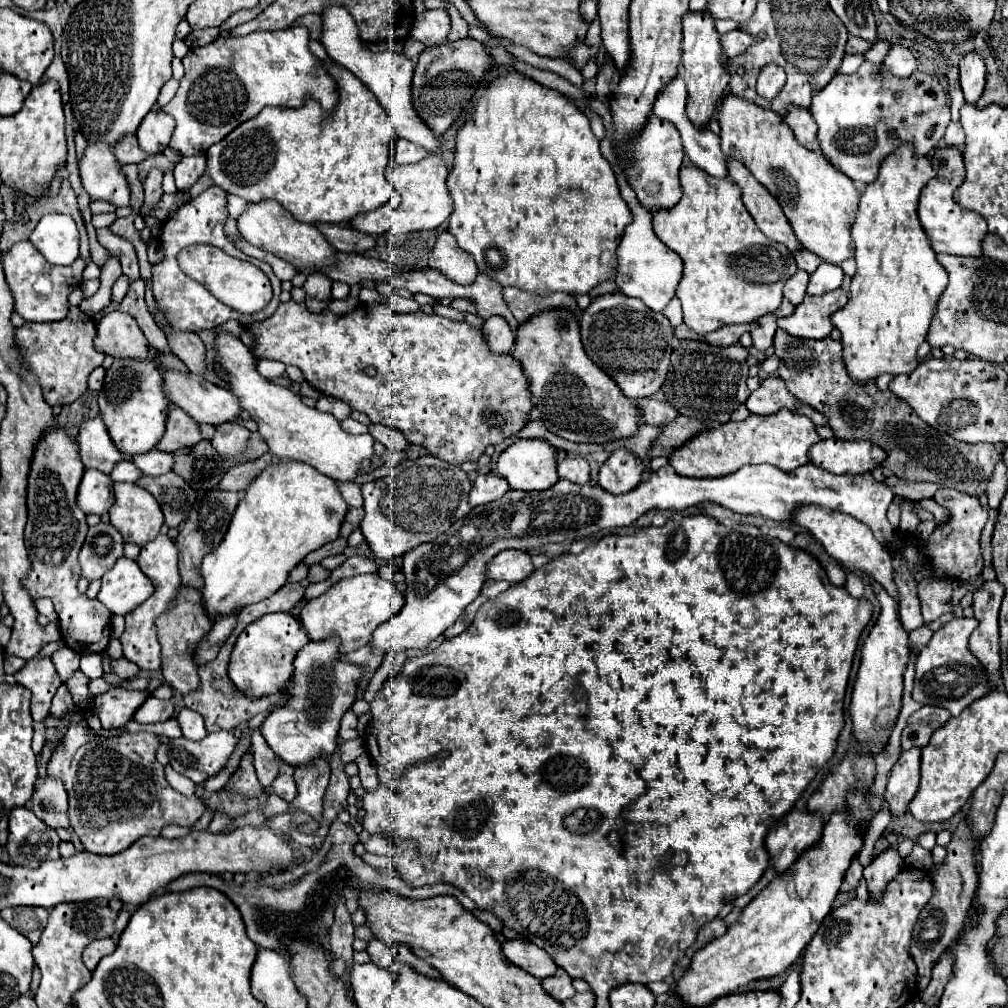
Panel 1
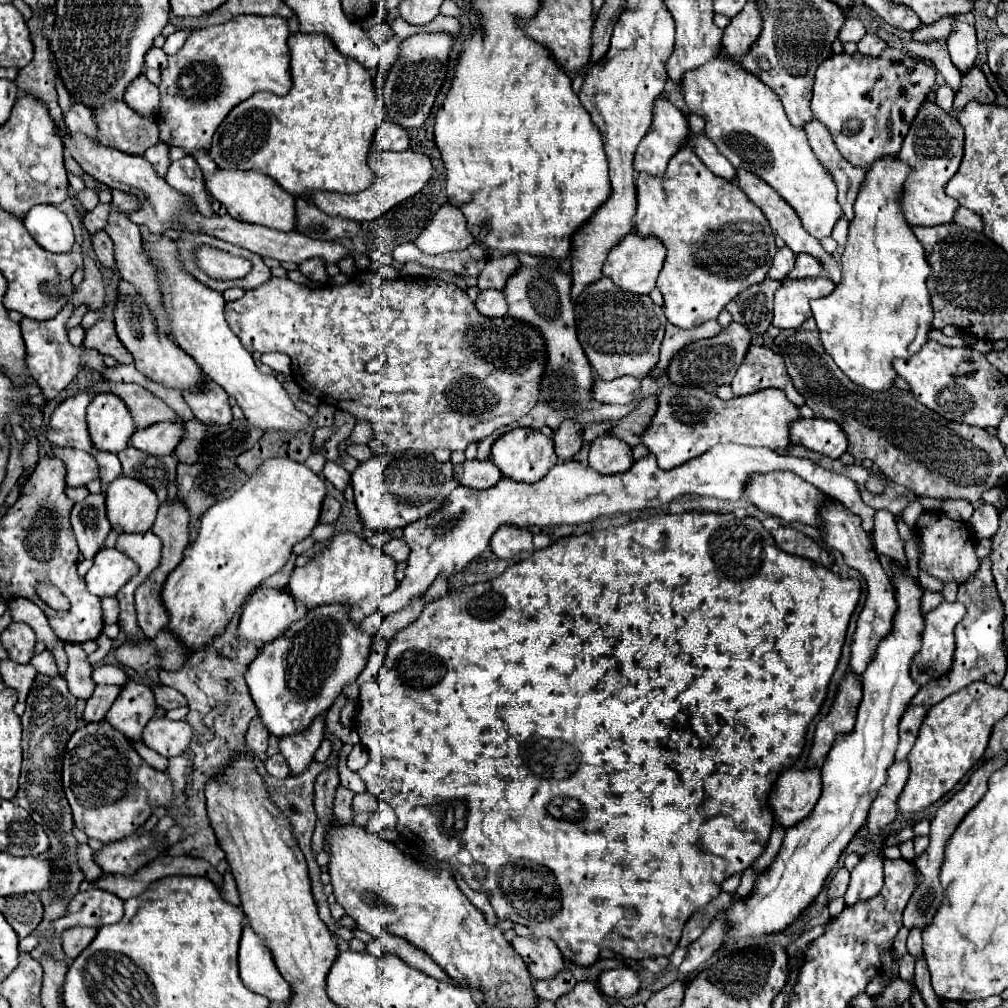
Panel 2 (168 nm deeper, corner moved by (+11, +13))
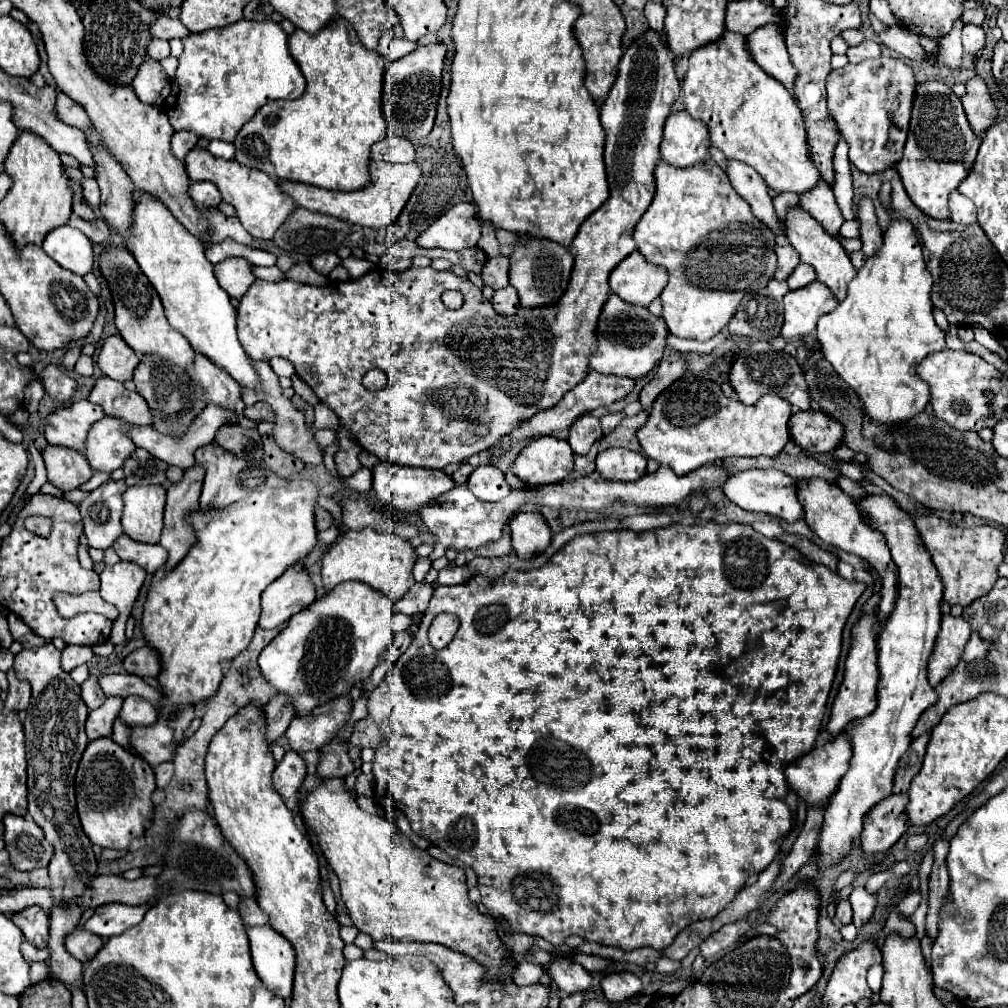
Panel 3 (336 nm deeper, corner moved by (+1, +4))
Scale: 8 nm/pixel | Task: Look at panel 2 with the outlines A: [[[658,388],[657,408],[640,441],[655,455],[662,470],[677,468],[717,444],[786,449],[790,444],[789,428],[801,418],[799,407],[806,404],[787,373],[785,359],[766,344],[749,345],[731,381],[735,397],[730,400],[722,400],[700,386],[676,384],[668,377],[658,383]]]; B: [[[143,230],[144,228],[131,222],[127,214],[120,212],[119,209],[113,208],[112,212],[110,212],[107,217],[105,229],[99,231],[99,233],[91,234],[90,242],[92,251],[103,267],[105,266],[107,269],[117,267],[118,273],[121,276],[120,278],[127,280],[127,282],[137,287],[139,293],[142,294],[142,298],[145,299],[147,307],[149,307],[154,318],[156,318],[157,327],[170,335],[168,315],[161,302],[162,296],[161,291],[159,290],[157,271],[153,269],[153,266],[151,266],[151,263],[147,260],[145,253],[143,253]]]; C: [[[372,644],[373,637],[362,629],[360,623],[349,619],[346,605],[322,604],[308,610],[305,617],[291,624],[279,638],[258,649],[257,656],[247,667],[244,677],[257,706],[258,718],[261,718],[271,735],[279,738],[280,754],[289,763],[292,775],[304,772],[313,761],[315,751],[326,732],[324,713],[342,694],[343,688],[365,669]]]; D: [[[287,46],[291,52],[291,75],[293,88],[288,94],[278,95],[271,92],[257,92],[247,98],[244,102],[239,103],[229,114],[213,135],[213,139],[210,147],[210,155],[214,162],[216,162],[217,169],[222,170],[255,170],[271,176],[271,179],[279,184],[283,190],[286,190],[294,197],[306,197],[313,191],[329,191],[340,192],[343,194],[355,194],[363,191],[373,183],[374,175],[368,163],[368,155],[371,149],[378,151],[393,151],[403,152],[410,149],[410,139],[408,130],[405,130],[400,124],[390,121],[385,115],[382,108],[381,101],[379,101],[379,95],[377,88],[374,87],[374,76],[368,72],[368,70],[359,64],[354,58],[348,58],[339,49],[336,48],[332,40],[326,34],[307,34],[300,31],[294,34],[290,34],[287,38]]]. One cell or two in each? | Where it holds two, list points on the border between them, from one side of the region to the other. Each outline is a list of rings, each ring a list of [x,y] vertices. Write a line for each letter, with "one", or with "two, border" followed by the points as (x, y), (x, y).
A: two, border (735, 396), (744, 395), (764, 387), (777, 387), (798, 407)
B: two, border (104, 230), (112, 242), (116, 266)
C: two, border (323, 714), (318, 715), (303, 730), (289, 735), (282, 735), (279, 738)
D: two, border (386, 117), (373, 132), (372, 148)

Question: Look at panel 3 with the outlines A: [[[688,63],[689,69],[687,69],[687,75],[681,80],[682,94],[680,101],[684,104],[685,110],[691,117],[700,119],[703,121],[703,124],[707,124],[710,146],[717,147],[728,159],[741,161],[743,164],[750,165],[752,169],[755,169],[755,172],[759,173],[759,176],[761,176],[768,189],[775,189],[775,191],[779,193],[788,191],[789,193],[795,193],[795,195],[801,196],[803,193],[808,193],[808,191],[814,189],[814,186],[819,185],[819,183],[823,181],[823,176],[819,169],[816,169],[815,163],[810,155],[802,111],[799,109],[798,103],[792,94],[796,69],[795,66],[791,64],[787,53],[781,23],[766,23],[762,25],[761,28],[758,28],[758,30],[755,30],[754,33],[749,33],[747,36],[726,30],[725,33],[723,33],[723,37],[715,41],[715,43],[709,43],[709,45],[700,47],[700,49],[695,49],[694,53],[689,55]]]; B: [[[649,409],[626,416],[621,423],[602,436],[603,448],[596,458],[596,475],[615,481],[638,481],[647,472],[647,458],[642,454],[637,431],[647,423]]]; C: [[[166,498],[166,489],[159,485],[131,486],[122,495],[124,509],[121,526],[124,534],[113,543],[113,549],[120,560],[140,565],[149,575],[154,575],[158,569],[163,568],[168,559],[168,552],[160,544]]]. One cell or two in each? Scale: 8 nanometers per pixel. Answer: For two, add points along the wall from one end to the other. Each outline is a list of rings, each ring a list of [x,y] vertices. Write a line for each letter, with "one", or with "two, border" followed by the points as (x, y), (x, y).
A: two, border (745, 36), (744, 49), (746, 52), (766, 72), (791, 92)
B: two, border (603, 449), (607, 447), (621, 447), (641, 452)
C: two, border (124, 534), (141, 542), (159, 544)

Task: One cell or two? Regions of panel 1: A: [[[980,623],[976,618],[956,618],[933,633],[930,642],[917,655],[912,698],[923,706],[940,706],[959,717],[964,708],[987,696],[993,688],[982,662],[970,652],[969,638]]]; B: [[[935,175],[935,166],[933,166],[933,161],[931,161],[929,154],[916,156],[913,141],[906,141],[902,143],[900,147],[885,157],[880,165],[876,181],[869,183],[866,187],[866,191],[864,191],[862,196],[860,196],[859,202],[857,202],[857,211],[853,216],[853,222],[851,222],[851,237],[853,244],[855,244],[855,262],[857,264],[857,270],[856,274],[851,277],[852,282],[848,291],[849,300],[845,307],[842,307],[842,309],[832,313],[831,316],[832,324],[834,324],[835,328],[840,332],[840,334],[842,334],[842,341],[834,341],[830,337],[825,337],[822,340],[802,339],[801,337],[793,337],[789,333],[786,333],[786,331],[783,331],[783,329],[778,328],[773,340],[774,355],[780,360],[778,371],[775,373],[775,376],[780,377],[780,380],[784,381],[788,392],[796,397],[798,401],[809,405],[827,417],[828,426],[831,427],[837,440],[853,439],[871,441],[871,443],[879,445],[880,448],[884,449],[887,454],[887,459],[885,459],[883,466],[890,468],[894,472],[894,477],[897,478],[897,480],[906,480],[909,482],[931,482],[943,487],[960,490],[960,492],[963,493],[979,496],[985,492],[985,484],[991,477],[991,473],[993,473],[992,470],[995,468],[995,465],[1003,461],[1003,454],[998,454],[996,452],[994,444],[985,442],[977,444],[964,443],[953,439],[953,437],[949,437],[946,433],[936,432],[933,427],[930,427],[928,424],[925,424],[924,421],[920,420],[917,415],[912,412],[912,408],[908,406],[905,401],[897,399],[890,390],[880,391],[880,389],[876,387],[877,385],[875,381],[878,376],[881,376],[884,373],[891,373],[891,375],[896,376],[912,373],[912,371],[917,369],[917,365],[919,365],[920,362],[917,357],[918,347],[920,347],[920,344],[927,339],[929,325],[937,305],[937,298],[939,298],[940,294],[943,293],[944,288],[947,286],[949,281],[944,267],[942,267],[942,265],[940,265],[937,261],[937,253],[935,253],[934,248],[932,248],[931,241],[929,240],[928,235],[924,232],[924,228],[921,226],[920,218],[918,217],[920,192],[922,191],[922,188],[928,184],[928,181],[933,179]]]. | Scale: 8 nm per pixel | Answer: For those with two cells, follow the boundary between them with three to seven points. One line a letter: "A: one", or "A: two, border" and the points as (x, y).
A: one
B: two, border (841, 342), (843, 364), (849, 376), (857, 383), (863, 383), (871, 378), (874, 380)

